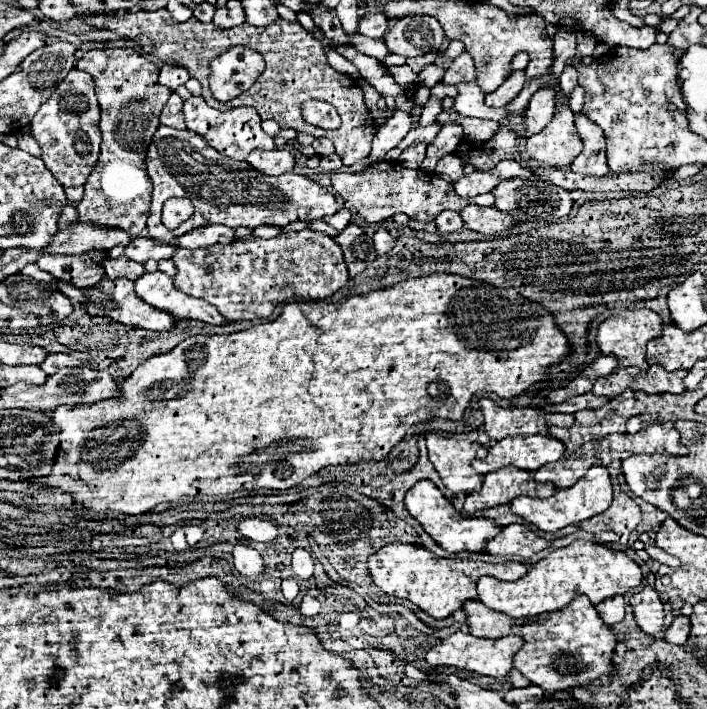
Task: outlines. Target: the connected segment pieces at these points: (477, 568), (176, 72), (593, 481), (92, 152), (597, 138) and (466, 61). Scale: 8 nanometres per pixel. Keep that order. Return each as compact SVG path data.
M389 543L381 547L367 559L369 573L373 583L381 587L387 595L407 599L423 609L427 615L435 619L449 617L453 611L461 609L467 599L475 599L475 585L481 575L491 575L503 581L517 581L527 573L527 567L519 561L505 561L505 563L483 563L471 559L439 559L433 551L411 545L411 543Z
M163 65L161 73L159 73L159 81L161 85L167 85L171 91L175 91L179 85L187 83L189 79L189 71L183 69L181 65Z
M591 465L587 469L587 473L569 489L559 489L555 495L551 495L547 499L531 499L531 497L521 495L521 497L515 497L509 505L511 505L511 511L515 515L523 517L527 523L535 525L541 531L555 533L557 529L579 523L583 519L589 519L589 517L605 511L609 507L611 499L613 499L613 489L611 489L611 479L609 479L607 467Z
M73 69L65 81L57 87L57 91L39 107L31 121L31 135L39 143L47 169L61 181L65 187L77 187L85 185L89 173L93 171L97 157L99 157L99 145L101 145L101 133L99 133L99 105L95 99L95 81L89 73Z
M577 113L577 131L579 137L583 139L583 151L577 155L577 161L573 161L571 171L579 173L579 175L597 175L597 177L605 177L611 169L607 165L607 157L605 157L605 145L607 145L607 137L605 133L583 113Z
M461 53L459 57L455 57L453 65L445 71L443 83L459 85L459 83L467 83L467 81L475 81L475 65L473 65L473 57L469 57L467 53Z

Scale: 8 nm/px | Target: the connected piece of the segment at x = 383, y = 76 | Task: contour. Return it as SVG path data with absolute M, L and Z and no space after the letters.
M335 45L335 51L341 53L347 61L351 61L357 67L357 71L361 73L361 77L365 81L369 81L381 97L397 99L401 95L409 95L409 97L415 95L413 89L405 89L399 83L395 83L395 79L391 77L391 73L387 71L387 67L381 61L359 53L353 45Z

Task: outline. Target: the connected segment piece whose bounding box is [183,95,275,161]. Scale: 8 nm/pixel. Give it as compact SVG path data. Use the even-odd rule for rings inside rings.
M191 95L183 103L183 113L187 129L199 133L213 149L217 149L225 157L243 161L253 149L275 149L275 139L261 129L261 117L257 115L257 111L253 111L253 107L235 107L229 111L219 111L209 107L203 97Z

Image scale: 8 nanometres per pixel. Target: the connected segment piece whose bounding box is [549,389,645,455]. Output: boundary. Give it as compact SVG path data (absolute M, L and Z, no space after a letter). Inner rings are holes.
M625 389L599 409L577 411L571 427L549 427L549 437L563 441L567 447L565 455L571 455L577 447L591 439L601 439L611 433L625 433L625 421L641 413L645 413L645 405L633 397L631 389Z

